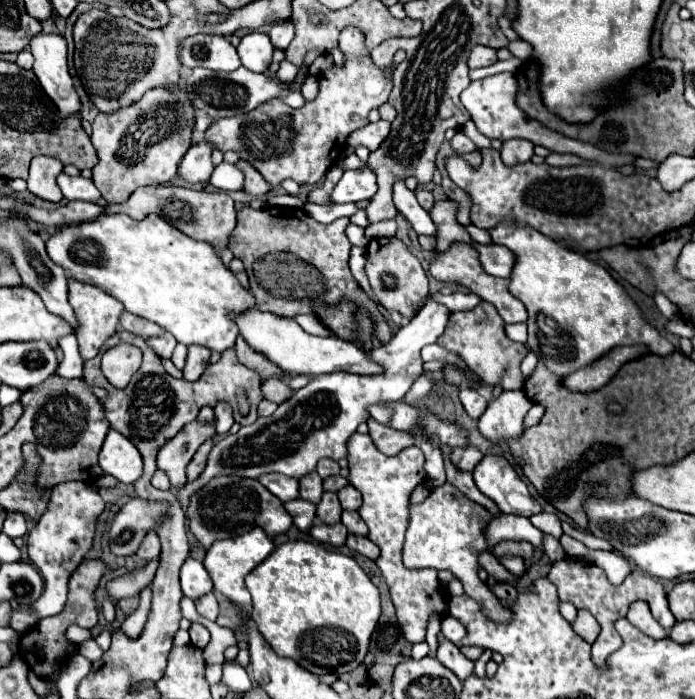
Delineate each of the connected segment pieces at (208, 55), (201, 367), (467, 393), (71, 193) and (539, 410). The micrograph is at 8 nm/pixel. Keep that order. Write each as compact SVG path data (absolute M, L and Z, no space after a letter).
M193 35L183 41L181 63L189 69L207 67L213 71L235 71L241 61L229 39L219 35Z
M190 345L188 347L186 364L183 368L183 378L188 381L199 379L204 373L205 367L209 365L209 357L211 357L211 351L207 351L207 347Z
M463 387L461 393L459 393L459 397L461 397L461 403L463 403L465 411L469 413L469 417L479 419L479 417L483 415L483 411L485 411L485 407L487 407L487 399L485 399L483 395L479 395L475 389Z
M61 173L59 175L59 189L61 189L63 197L69 199L69 201L89 201L89 203L97 203L101 199L101 193L95 187L95 183L91 179L81 177L81 175L69 177L69 175Z
M535 403L535 405L527 411L527 415L525 415L525 427L533 427L533 425L537 425L537 423L541 421L543 415L545 415L545 407L539 405L539 403Z

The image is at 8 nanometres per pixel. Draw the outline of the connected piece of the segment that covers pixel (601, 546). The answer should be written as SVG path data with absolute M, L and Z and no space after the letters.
M562 522L561 524L563 533L577 539L582 542L586 547L592 550L604 550L604 551L614 551L610 543L599 537L595 537L589 531L577 529L567 522Z

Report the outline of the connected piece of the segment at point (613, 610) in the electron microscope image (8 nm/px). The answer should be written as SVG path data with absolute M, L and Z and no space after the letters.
M567 557L559 563L553 563L547 579L557 587L559 591L559 599L561 601L569 601L573 603L577 609L587 609L593 613L593 617L599 621L601 625L601 633L593 645L593 659L595 659L595 665L597 667L605 667L605 661L607 661L607 655L611 655L613 651L617 651L621 647L621 641L613 641L613 623L611 621L617 621L619 617L625 617L627 615L627 609L633 601L637 599L643 599L649 603L651 607L651 613L655 615L655 619L659 619L659 625L669 631L673 625L675 625L675 617L673 613L669 611L669 605L667 605L667 597L665 597L665 591L661 587L659 581L655 581L653 577L641 573L641 571L633 571L631 575L625 577L625 581L621 585L611 585L609 579L605 577L605 571L599 569L597 565L593 563L583 563L579 559L573 559L573 557Z

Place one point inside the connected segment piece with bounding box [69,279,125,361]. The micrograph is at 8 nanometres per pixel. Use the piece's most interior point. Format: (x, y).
(97, 313)

